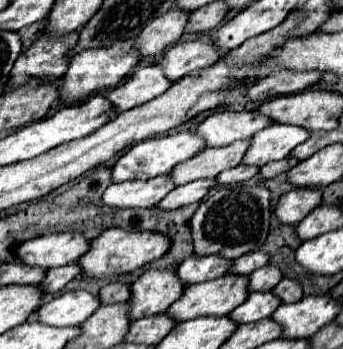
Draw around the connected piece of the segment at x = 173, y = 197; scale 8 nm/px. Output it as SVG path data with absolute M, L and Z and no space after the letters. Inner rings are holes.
M210 178L188 182L184 186L176 186L156 206L162 210L174 210L174 208L182 208L182 206L192 204L192 202L200 202L214 186L216 186L216 180L210 180Z

